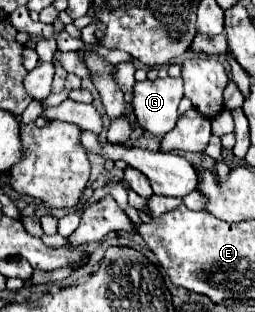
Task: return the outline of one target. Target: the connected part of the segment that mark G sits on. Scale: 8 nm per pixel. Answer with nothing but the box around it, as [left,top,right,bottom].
[134,78,182,138]

